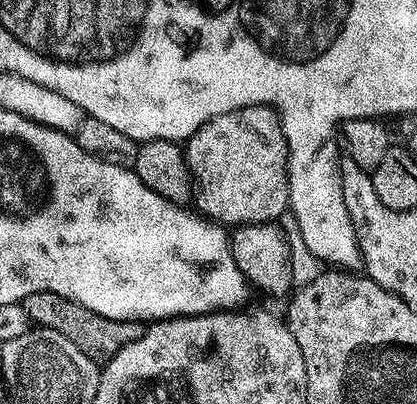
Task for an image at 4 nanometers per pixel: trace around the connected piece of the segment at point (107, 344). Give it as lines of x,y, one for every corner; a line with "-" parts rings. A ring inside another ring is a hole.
33,292
20,300
20,303
36,327
55,330
55,334
63,334
63,338
75,342
75,346
79,346
79,350
83,350
87,358
98,362
123,350
123,346
135,342
135,338
143,338
146,329
142,321
103,318
103,314
95,314
87,310
87,306
79,306
79,302
68,300
54,292

